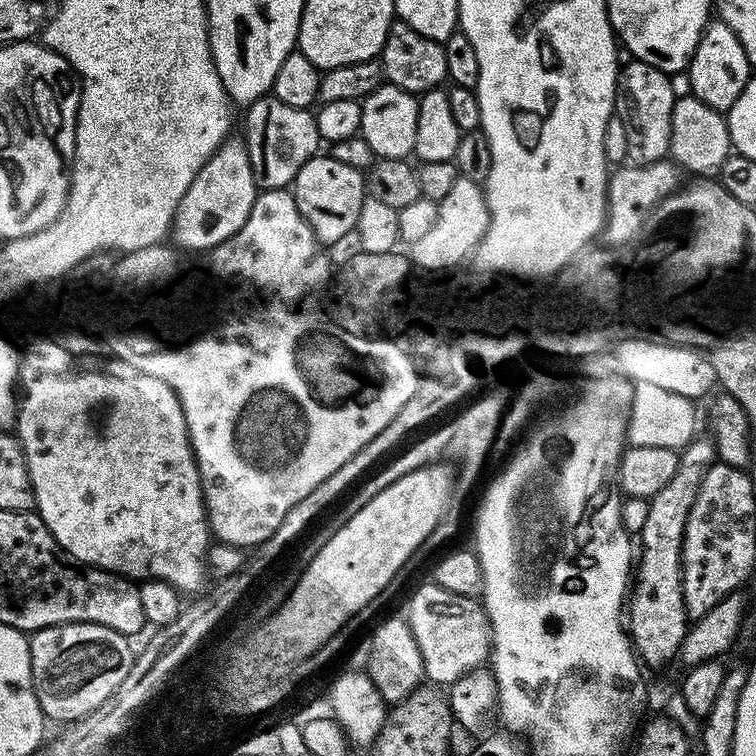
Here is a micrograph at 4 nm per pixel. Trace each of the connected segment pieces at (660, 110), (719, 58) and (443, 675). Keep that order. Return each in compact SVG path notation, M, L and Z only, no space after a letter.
M632 60L623 65L618 76L618 96L621 101L636 100L632 117L627 117L628 147L637 152L644 164L663 161L672 147L672 111L678 99L678 92L672 89L669 73L658 70L641 60Z
M716 18L709 23L700 35L700 41L691 49L692 61L688 64L688 84L691 95L698 97L704 104L709 104L717 112L724 114L733 102L742 94L750 75L750 65L742 42L726 26L724 21Z
M428 582L409 598L406 619L410 634L414 634L414 642L418 642L418 650L422 654L425 677L433 685L451 686L458 682L458 678L489 663L492 627L479 599L454 594L434 582Z

